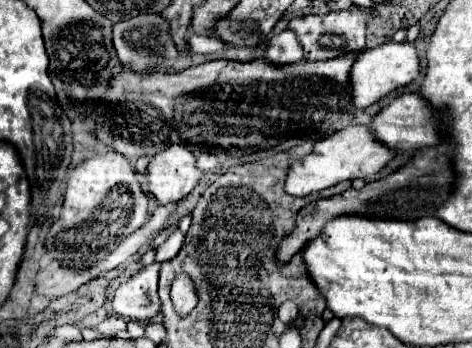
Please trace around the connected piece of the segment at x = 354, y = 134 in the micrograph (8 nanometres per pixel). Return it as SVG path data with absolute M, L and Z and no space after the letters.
M346 126L344 130L338 130L320 142L314 144L312 152L300 160L296 160L290 170L284 184L284 190L290 196L308 196L312 192L330 188L342 180L352 178L366 178L378 174L388 162L394 158L394 152L386 148L384 144L376 142L374 136L370 136L370 128L366 126Z

